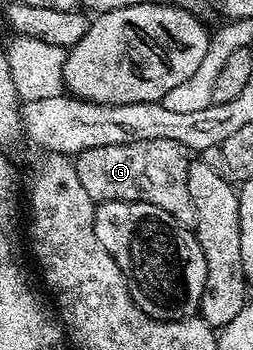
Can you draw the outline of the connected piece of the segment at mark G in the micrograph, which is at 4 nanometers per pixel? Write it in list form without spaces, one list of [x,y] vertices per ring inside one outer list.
[[[144,140],[127,146],[99,146],[76,157],[75,167],[83,190],[91,194],[94,202],[103,200],[138,200],[144,204],[167,210],[178,222],[196,221],[191,190],[187,190],[190,153],[179,142],[170,140]]]

